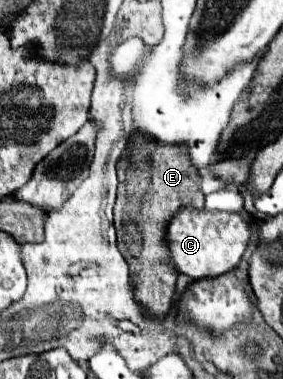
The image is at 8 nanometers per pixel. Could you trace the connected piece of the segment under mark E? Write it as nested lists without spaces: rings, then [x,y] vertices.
[[[134,135],[128,143],[122,161],[118,163],[118,199],[114,207],[114,225],[118,231],[118,249],[130,265],[130,273],[136,281],[136,297],[148,309],[150,315],[164,317],[176,299],[178,271],[168,261],[168,221],[182,207],[204,207],[204,195],[200,191],[198,169],[192,165],[188,153],[182,147],[160,145]]]

